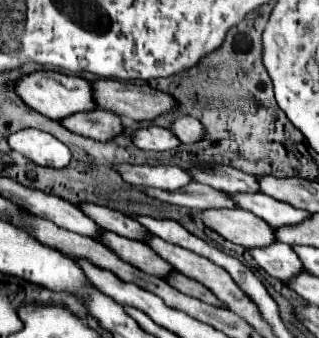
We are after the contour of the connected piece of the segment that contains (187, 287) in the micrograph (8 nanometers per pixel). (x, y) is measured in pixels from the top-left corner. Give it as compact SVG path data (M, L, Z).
M173 273L173 275L167 275L163 277L171 287L177 287L177 291L189 295L189 297L195 297L195 299L201 299L205 303L211 303L211 305L219 305L219 301L215 299L215 295L211 291L205 291L205 287L193 279L187 279L185 275L181 273Z

